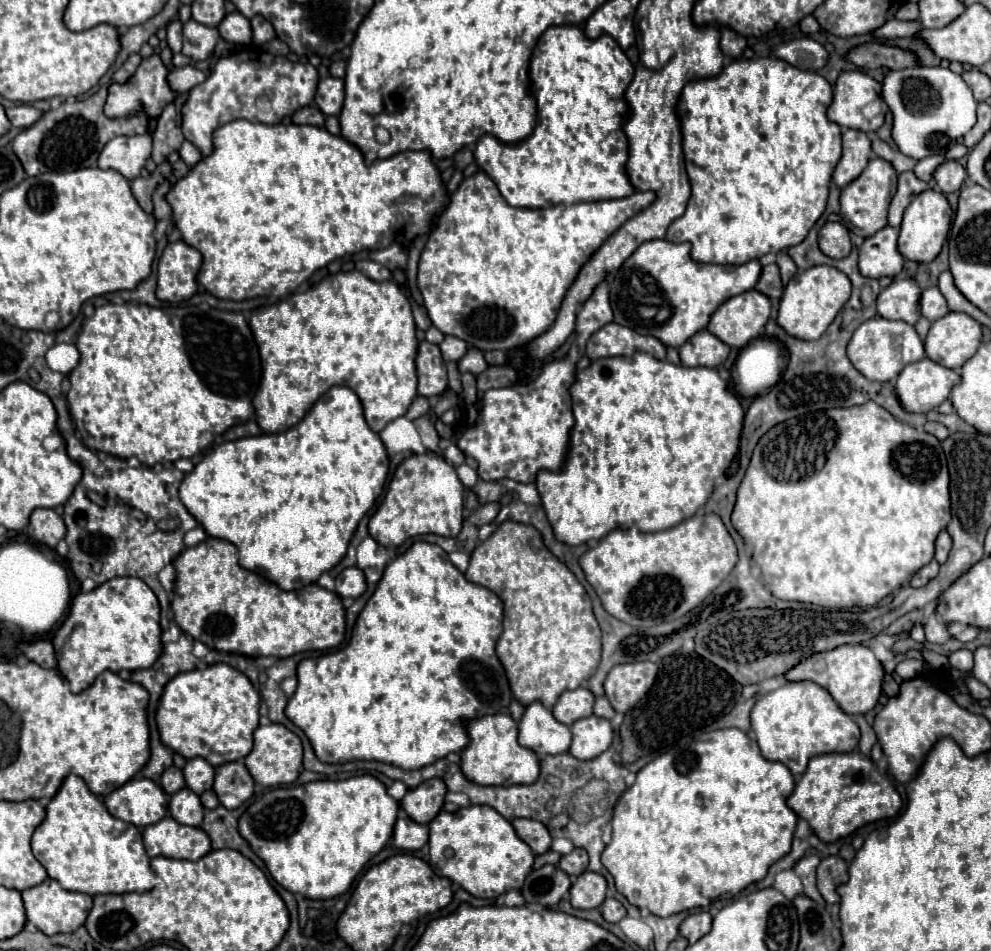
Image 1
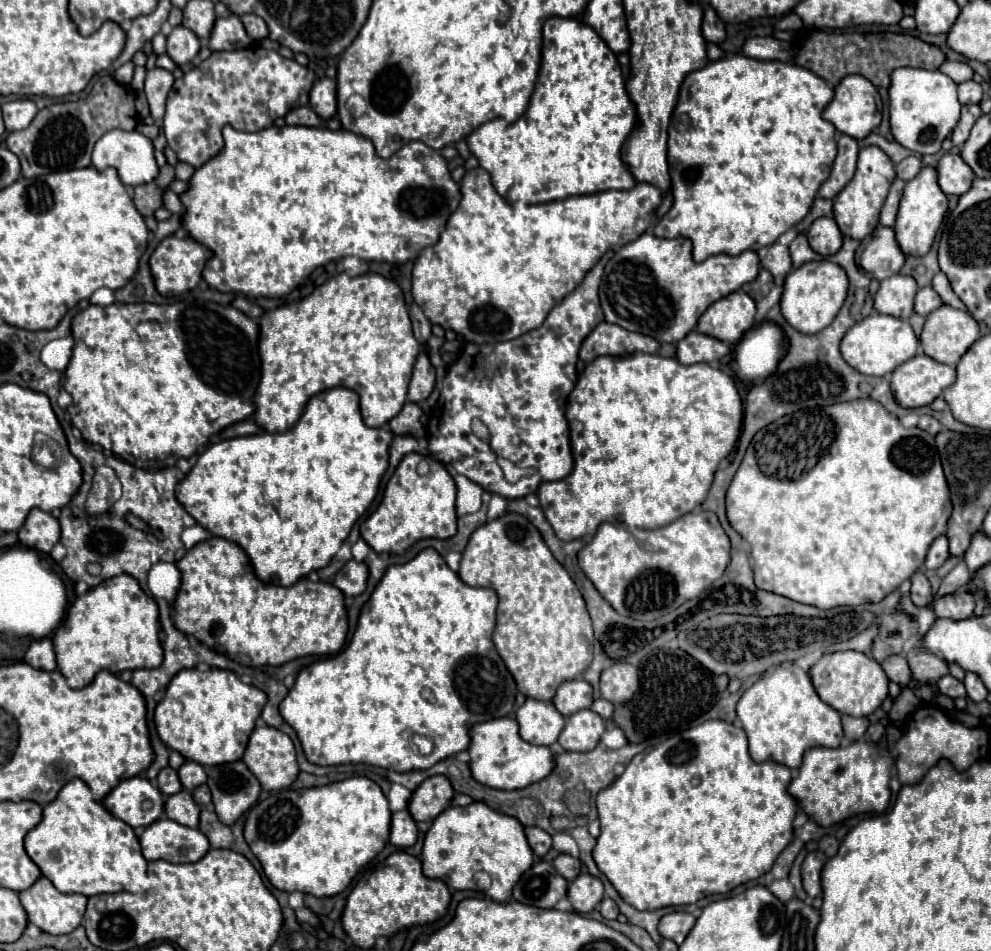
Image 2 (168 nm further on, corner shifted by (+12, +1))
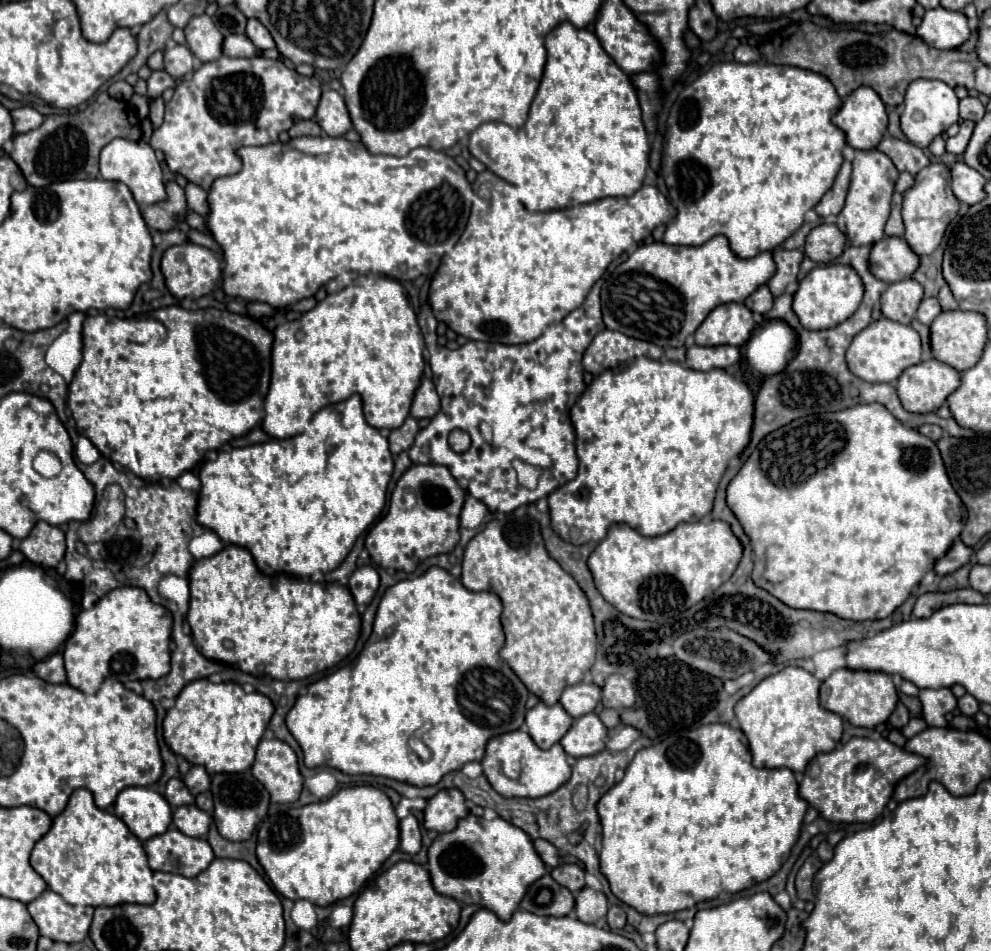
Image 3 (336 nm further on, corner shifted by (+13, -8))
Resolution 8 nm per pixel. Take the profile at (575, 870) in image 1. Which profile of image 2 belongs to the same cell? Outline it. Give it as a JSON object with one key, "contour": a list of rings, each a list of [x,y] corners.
{"contour":[[[557,855],[553,859],[553,867],[567,881],[573,881],[581,873],[581,861],[575,859],[575,857],[571,857],[571,855]]]}

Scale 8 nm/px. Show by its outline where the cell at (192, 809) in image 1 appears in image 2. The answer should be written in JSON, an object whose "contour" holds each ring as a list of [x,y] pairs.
{"contour":[[[179,791],[177,795],[169,795],[165,801],[165,815],[181,825],[197,827],[199,825],[199,805],[193,801],[189,791]]]}

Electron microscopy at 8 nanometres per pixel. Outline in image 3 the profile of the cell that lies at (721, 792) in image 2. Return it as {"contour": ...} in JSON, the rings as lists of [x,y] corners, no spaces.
{"contour":[[[706,724],[696,730],[686,732],[678,738],[668,738],[656,746],[644,748],[636,752],[634,760],[626,768],[626,776],[622,782],[614,784],[596,804],[596,810],[600,814],[602,824],[602,850],[600,850],[600,872],[606,876],[612,894],[622,900],[624,904],[636,908],[638,912],[644,912],[646,916],[656,914],[670,914],[680,912],[686,908],[694,908],[698,902],[710,900],[718,896],[720,892],[736,894],[740,890],[746,890],[758,882],[768,880],[772,874],[780,870],[780,866],[788,860],[792,846],[796,844],[802,828],[804,812],[808,810],[808,804],[798,796],[798,784],[794,780],[794,774],[788,768],[782,770],[768,770],[768,768],[756,768],[752,766],[752,754],[748,748],[748,740],[742,730],[732,728],[728,724]]]}

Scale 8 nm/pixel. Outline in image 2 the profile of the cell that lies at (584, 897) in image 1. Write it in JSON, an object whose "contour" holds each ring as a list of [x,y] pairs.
{"contour":[[[581,873],[577,879],[569,883],[567,899],[571,901],[577,913],[589,913],[603,899],[603,883],[589,873]]]}

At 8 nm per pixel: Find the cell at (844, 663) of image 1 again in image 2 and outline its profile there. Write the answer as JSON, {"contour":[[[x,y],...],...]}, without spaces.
{"contour":[[[857,651],[827,653],[811,667],[809,673],[821,701],[831,705],[839,713],[845,713],[851,717],[871,715],[881,707],[881,703],[889,695],[889,677],[885,675],[883,667],[875,659]]]}

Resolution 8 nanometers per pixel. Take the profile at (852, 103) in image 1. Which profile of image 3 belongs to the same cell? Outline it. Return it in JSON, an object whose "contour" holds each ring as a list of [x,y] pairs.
{"contour":[[[860,86],[844,98],[842,108],[832,122],[846,134],[848,146],[856,150],[872,150],[886,132],[888,116],[880,96],[872,88]]]}

